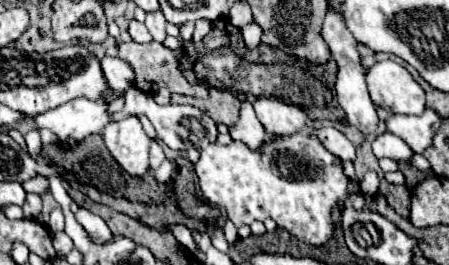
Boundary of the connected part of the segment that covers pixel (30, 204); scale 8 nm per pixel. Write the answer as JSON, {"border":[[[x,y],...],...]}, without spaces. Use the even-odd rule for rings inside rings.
{"border":[[[27,193],[23,213],[25,213],[27,219],[37,219],[39,213],[41,213],[41,197],[35,195],[35,193]]]}

